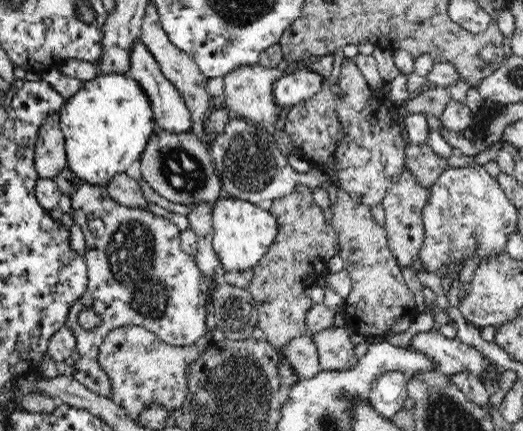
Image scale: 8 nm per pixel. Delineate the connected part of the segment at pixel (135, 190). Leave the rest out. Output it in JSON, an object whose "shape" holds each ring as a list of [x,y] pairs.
{"shape":[[[127,173],[117,174],[112,182],[107,184],[107,191],[114,200],[124,206],[150,210],[151,203],[142,193],[139,180]]]}

